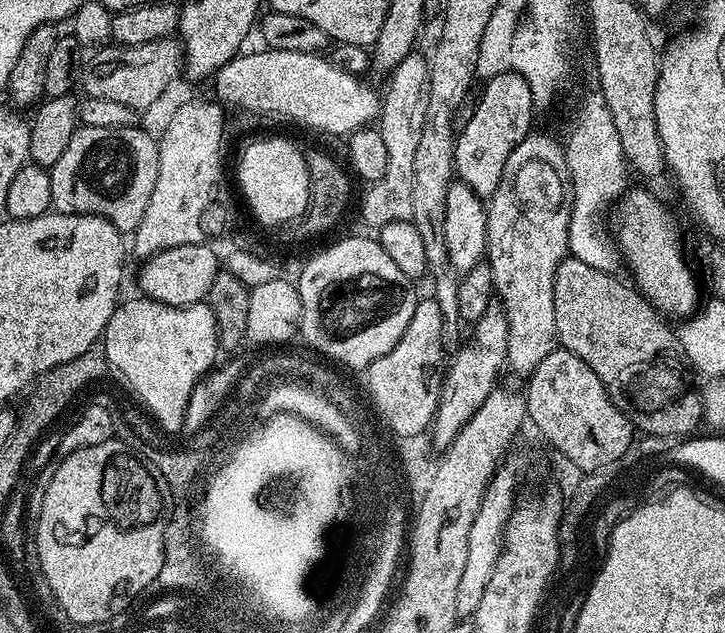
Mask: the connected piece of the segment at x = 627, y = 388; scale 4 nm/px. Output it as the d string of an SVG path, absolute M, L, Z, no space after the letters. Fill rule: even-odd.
M571 254L565 256L554 274L554 326L559 347L582 358L582 362L586 362L586 366L598 374L614 406L627 414L633 429L640 431L641 428L640 432L645 437L687 437L702 424L702 396L699 391L688 388L683 374L668 361L678 356L677 333L668 325L671 323L631 283L623 284L618 277L594 266L586 266L586 262Z

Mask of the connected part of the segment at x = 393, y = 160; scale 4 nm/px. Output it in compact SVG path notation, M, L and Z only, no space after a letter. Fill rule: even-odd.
M413 54L404 59L400 65L387 77L388 89L383 89L382 105L378 117L378 127L382 134L382 142L386 146L386 174L378 178L364 196L364 220L379 230L386 222L411 220L414 210L414 157L418 151L418 141L422 138L422 125L426 123L426 102L430 102L430 74L428 60Z

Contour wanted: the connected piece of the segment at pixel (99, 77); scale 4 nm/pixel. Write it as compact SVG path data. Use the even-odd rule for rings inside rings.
M176 38L146 42L142 46L107 46L101 52L91 53L82 68L82 88L94 98L107 98L122 102L137 110L148 108L160 100L160 95L181 75L184 67L184 50Z

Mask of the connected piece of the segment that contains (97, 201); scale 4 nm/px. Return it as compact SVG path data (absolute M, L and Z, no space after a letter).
M140 126L131 128L77 127L74 138L66 146L62 158L50 169L52 173L52 208L66 214L101 216L111 220L122 234L135 233L142 214L154 194L154 182L158 182L158 154L160 145L155 135L143 132Z

